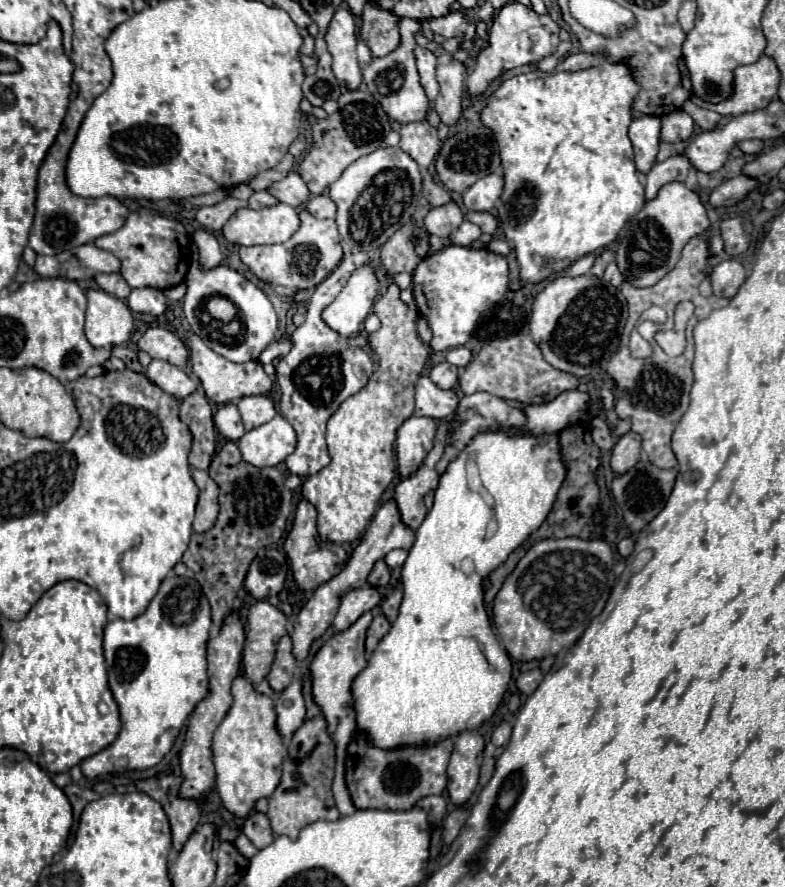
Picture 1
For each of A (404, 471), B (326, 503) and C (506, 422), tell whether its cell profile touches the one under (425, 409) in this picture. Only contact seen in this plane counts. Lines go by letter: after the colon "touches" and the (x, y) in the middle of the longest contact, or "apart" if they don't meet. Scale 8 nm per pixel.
A: touches (426, 416)
B: touches (414, 391)
C: touches (457, 406)

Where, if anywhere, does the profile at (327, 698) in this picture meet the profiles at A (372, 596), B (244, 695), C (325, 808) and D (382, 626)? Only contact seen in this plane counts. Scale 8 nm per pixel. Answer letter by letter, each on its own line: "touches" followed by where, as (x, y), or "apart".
A: touches (356, 620)
B: apart
C: touches (335, 763)
D: touches (366, 637)

